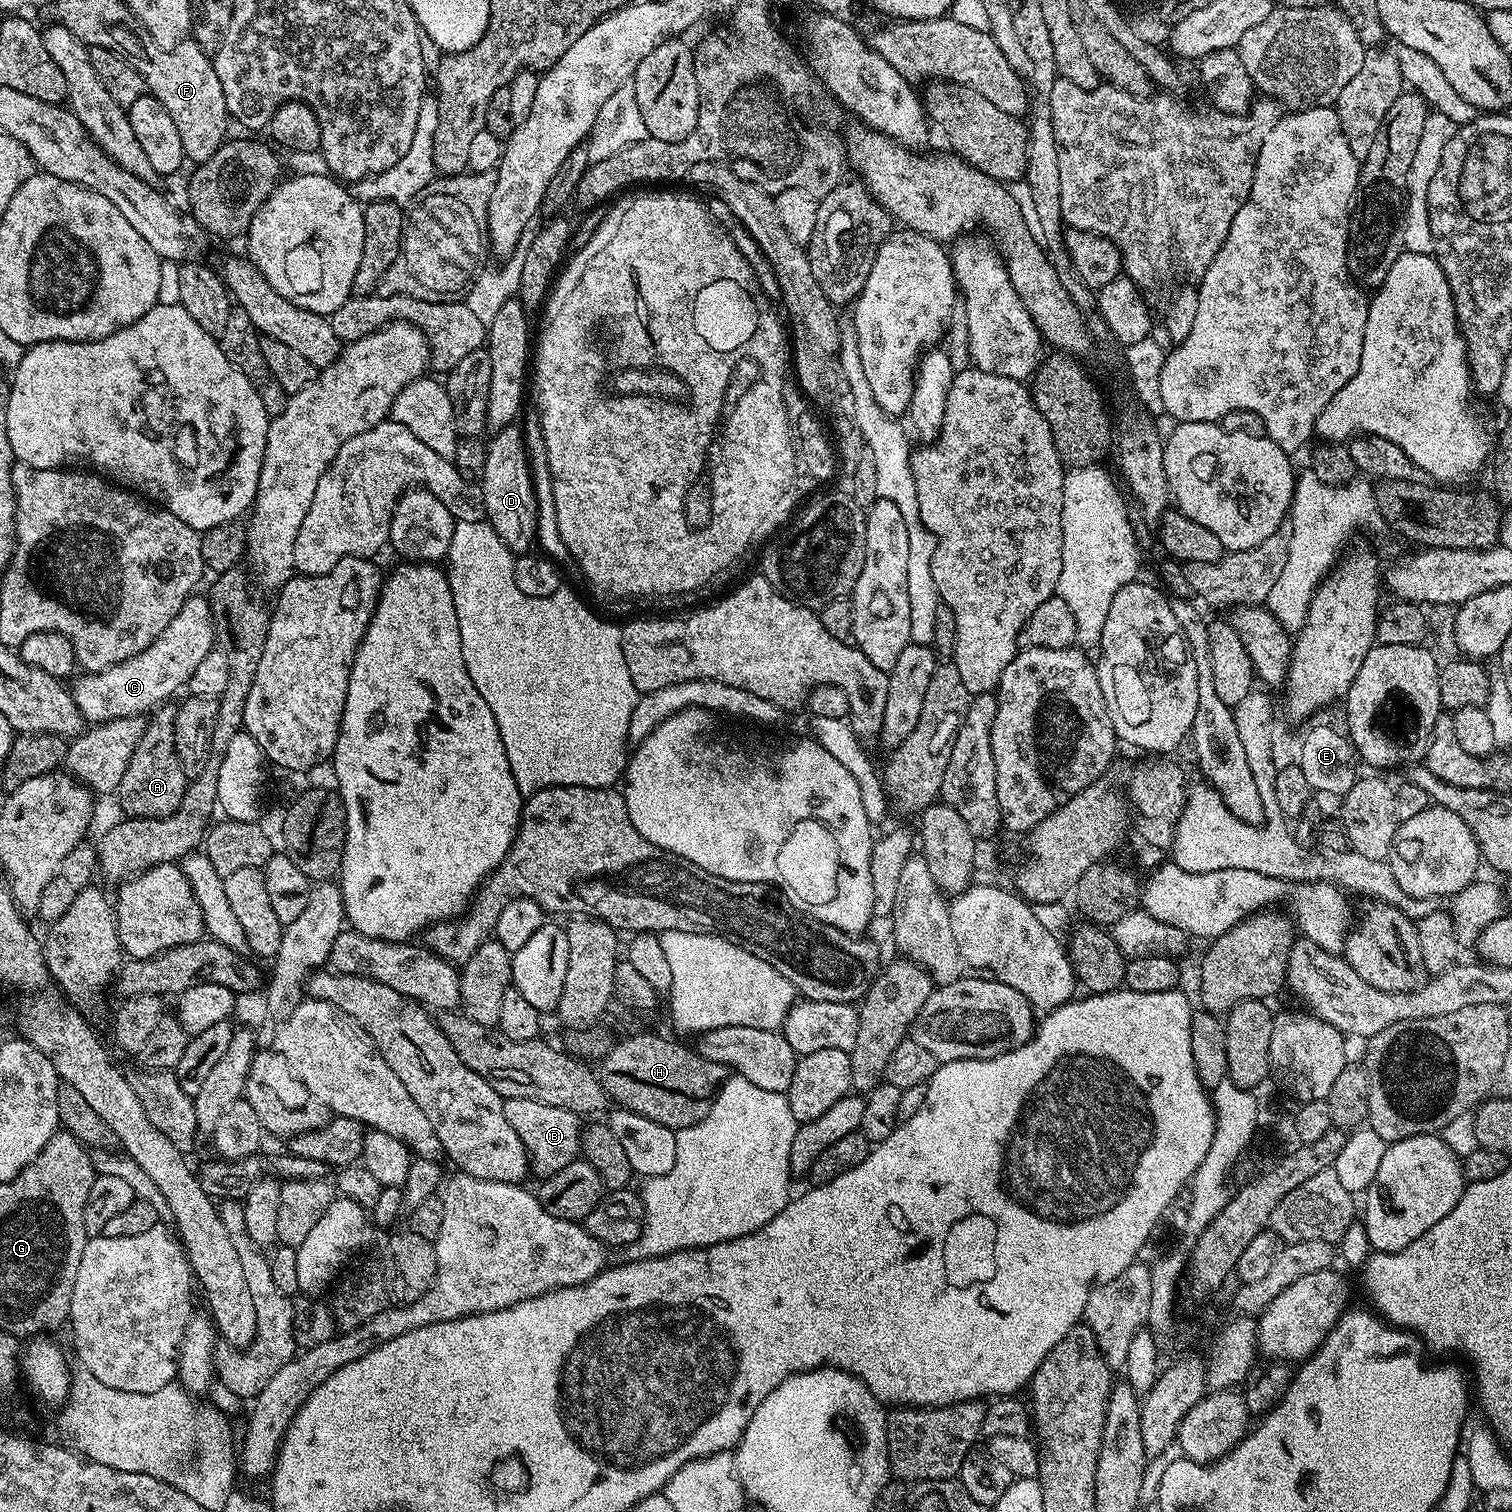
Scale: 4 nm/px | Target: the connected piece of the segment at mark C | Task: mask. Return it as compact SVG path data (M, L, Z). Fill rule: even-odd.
M193 594L174 614L174 622L138 654L118 662L101 672L84 672L71 681L70 691L78 710L89 725L103 724L105 720L148 714L157 706L171 701L179 688L187 685L190 674L214 650L216 627L207 595Z

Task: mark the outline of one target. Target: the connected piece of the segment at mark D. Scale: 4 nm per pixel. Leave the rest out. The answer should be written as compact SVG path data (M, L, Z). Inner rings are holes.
M509 426L499 429L493 436L496 437L487 441L486 466L478 481L484 499L484 514L488 525L498 534L498 538L502 538L502 542L506 542L506 546L513 554L528 554L537 543L536 495L532 485L532 471L528 465L528 451L524 448L524 433L519 427Z

